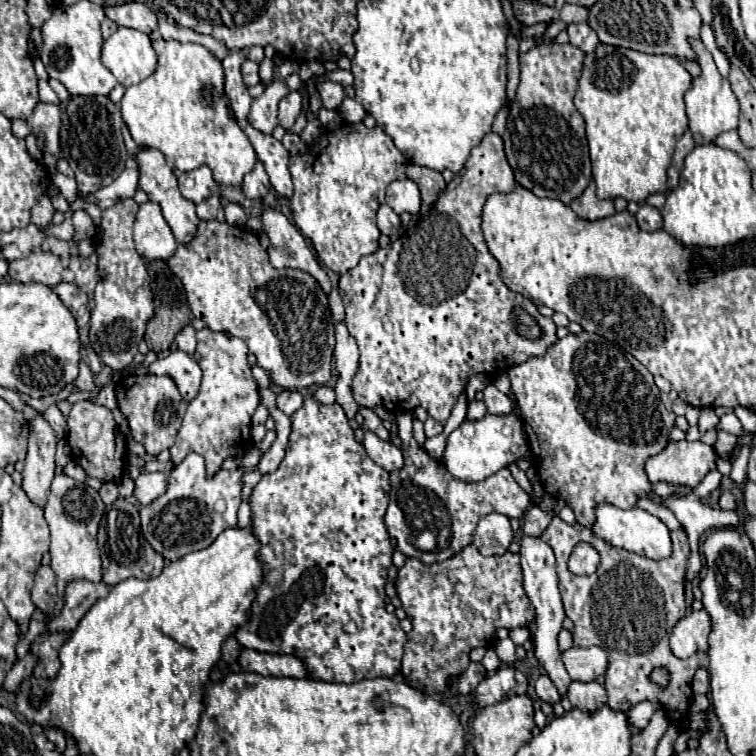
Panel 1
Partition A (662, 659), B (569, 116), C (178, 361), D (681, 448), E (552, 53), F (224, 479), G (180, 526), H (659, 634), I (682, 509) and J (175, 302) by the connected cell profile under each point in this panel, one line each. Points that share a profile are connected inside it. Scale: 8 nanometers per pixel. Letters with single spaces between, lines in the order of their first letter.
A H
B E
C
D
F G
I
J

